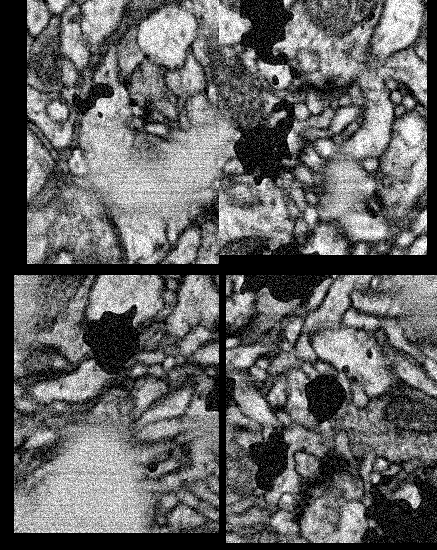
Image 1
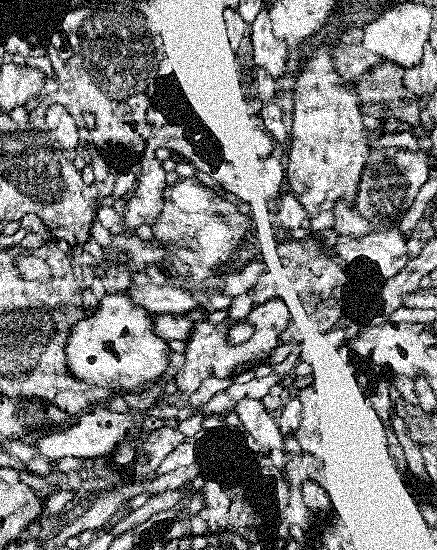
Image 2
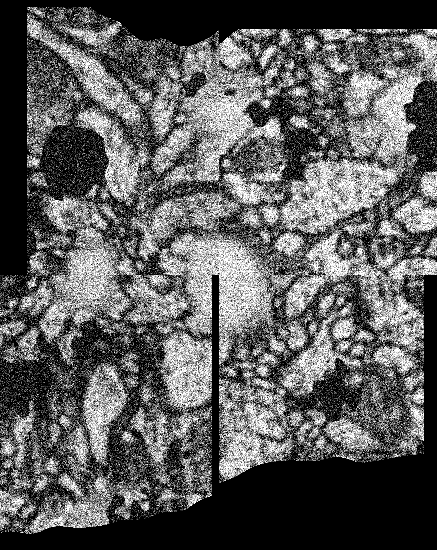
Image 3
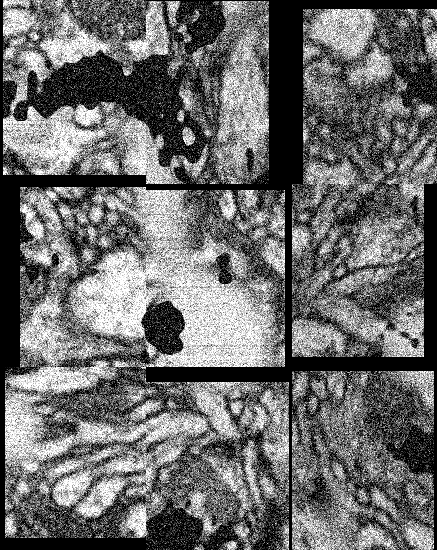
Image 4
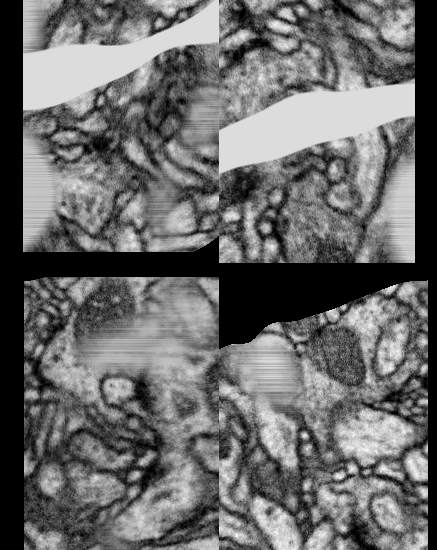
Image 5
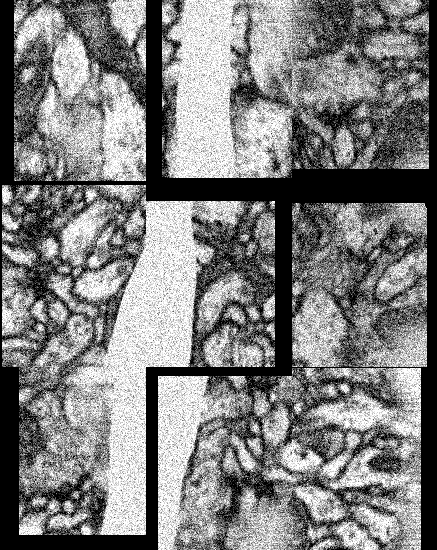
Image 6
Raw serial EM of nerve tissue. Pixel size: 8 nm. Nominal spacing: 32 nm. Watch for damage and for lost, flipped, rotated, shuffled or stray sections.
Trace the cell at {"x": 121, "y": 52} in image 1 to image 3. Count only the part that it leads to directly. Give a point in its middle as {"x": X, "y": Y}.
{"x": 387, "y": 150}

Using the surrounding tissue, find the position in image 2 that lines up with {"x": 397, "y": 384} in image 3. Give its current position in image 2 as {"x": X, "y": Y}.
{"x": 36, "y": 129}

